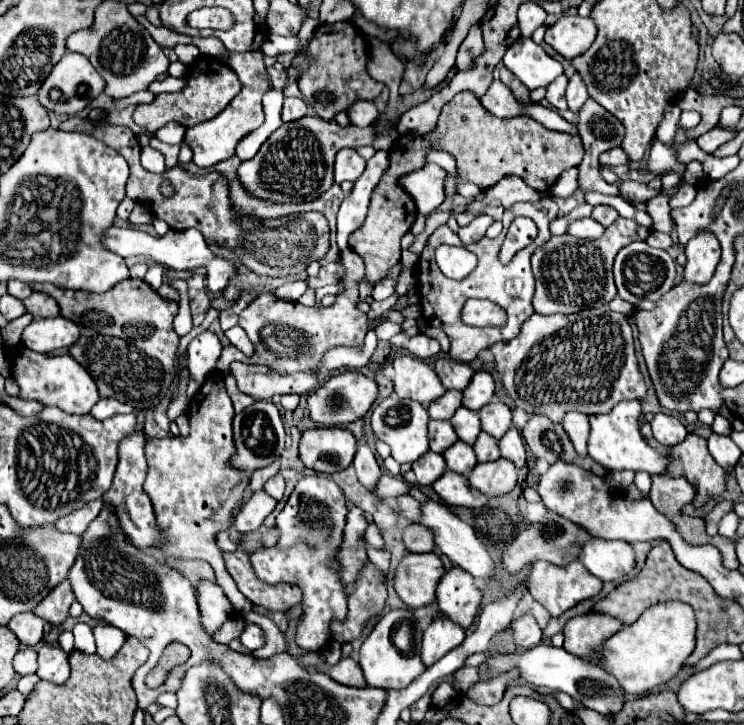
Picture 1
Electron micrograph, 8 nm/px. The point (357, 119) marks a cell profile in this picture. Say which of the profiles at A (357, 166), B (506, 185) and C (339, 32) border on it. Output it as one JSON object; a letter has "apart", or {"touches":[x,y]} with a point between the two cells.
{"A":"apart","B":"apart","C":{"touches":[359,100]}}

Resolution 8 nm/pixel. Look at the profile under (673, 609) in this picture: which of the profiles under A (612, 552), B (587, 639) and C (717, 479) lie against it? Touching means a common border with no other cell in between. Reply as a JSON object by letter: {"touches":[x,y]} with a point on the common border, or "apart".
{"A":"apart","B":{"touches":[605,640]},"C":"apart"}

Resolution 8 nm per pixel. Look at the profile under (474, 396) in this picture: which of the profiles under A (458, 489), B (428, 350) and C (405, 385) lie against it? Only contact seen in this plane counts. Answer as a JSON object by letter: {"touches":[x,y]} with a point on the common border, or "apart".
{"A":"apart","B":"apart","C":"apart"}

